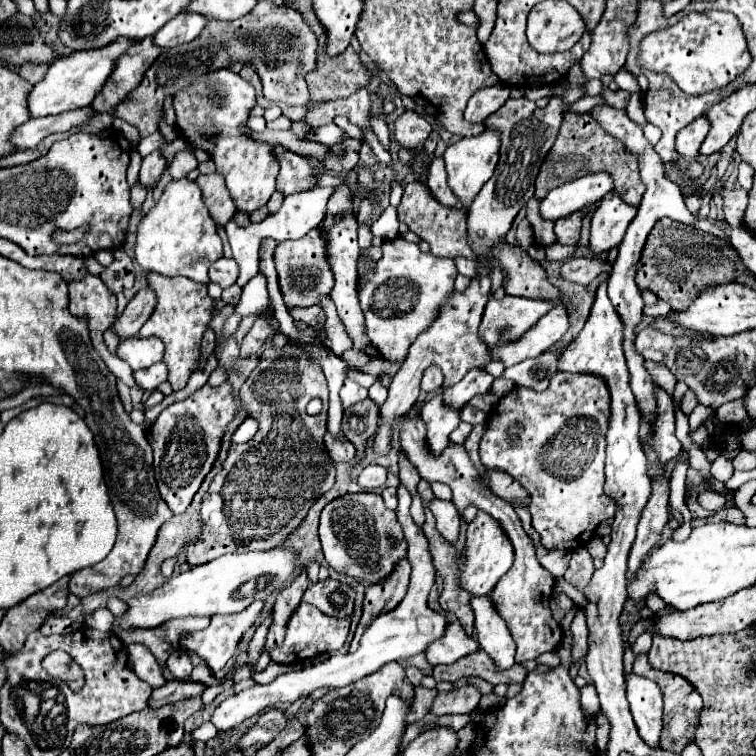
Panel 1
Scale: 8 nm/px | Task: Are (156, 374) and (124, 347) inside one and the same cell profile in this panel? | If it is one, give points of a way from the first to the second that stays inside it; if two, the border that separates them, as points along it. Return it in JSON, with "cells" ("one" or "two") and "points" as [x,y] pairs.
{"cells":"two","points":[[133,371],[148,369],[151,365],[154,365],[155,363],[161,362],[163,360]]}

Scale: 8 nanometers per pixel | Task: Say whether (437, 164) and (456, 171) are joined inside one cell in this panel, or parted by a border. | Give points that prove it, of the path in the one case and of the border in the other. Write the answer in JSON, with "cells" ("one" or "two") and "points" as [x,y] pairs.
{"cells":"two","points":[[444,158],[449,187],[451,188],[451,191],[453,191],[453,193],[455,194],[455,197],[457,197],[457,199],[460,201],[461,205]]}

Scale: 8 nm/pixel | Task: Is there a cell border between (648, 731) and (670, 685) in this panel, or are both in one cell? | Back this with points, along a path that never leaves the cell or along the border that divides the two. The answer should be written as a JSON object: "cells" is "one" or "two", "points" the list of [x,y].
{"cells":"two","points":[[633,672],[637,675],[640,675],[641,677],[646,677],[650,680],[653,680],[661,688],[664,701],[664,727],[661,733],[661,748]]}

